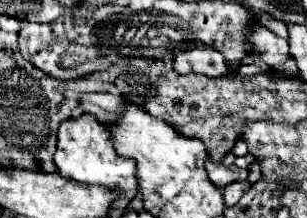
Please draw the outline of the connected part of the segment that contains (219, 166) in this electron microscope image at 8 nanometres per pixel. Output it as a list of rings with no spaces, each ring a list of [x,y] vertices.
[[[210,157],[207,158],[205,167],[209,179],[220,188],[238,180],[246,180],[248,177],[248,170],[237,168],[235,165],[225,167],[222,163],[214,163]]]

